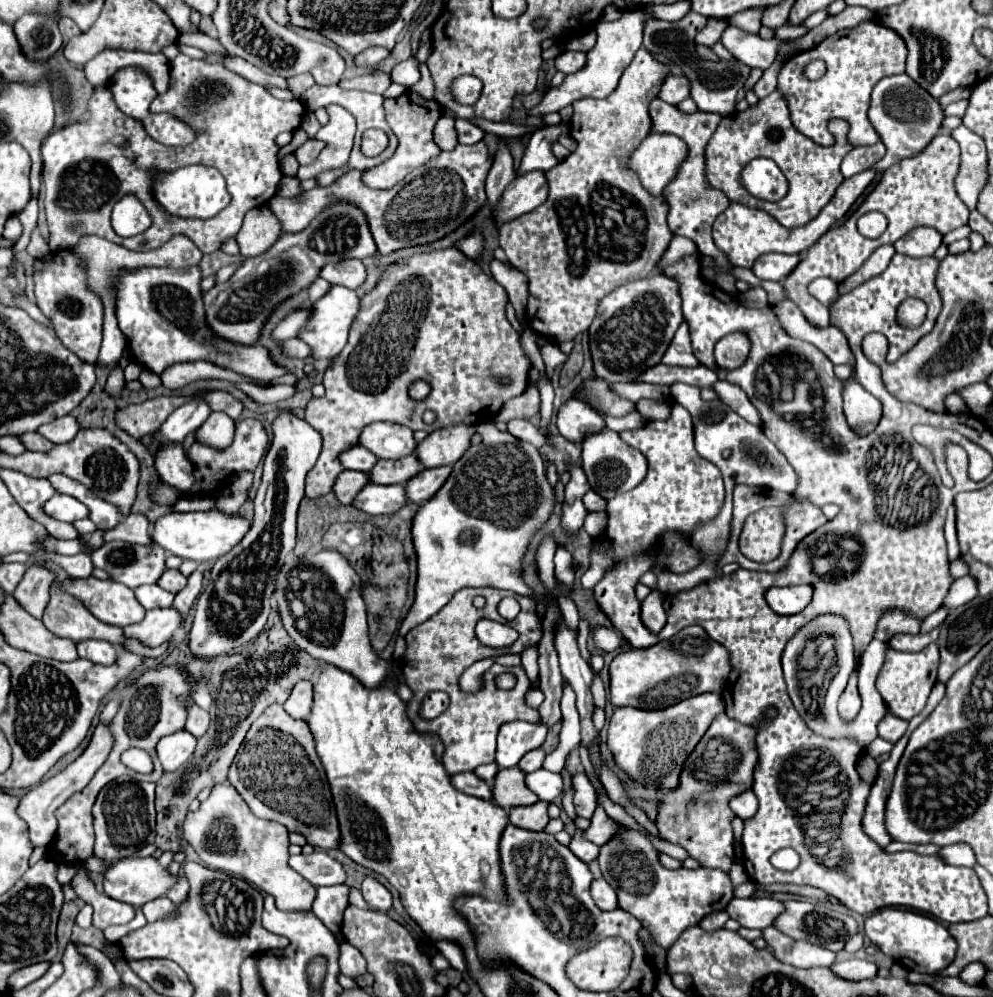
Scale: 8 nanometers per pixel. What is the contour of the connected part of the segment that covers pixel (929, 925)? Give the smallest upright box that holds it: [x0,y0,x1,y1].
[864,907,956,974]

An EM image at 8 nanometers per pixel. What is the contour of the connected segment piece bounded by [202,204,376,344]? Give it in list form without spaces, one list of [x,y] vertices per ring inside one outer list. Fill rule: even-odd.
[[[334,204],[318,214],[306,230],[298,234],[282,234],[268,252],[248,258],[228,282],[208,290],[202,296],[208,328],[212,334],[220,334],[226,342],[254,344],[274,306],[304,286],[310,286],[324,264],[346,258],[366,258],[374,252],[376,244],[372,242],[364,214],[352,204]]]

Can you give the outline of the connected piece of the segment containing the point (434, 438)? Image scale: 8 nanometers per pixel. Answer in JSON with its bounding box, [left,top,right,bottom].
[416,426,476,468]

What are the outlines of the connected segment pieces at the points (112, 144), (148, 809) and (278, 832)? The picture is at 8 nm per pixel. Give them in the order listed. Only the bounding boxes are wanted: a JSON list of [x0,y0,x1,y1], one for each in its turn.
[[44,56,306,254],[92,778,154,862],[182,784,316,910]]

